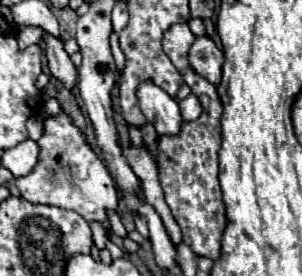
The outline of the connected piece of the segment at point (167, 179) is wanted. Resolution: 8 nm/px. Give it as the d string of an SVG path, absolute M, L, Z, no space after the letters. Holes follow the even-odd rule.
M174 24L164 32L164 52L172 60L172 64L182 74L182 80L190 86L192 94L198 96L202 104L202 114L196 122L182 122L180 132L174 136L158 138L158 178L166 196L166 202L182 228L184 244L192 248L198 256L206 256L216 260L222 252L220 238L226 228L226 208L222 202L222 192L218 184L218 152L222 134L220 134L220 116L222 102L216 92L216 86L206 78L196 74L188 64L188 50L196 36L190 32L188 24ZM220 208L222 208L222 232L220 232Z

